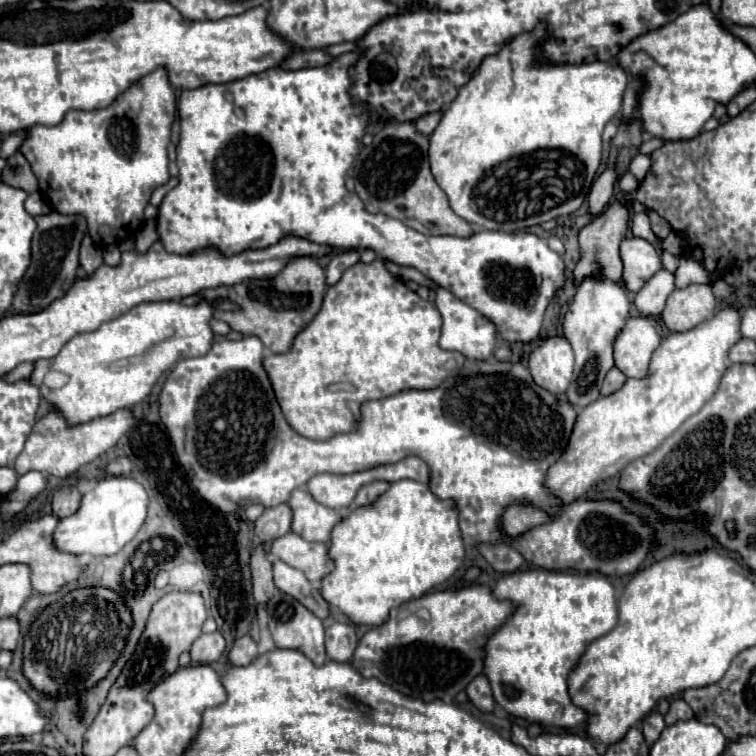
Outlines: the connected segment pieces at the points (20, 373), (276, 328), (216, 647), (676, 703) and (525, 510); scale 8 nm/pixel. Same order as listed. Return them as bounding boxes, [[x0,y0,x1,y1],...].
[[6,363,34,381],[202,257,326,353],[190,631,226,663],[664,699,694,725],[502,505,552,537]]

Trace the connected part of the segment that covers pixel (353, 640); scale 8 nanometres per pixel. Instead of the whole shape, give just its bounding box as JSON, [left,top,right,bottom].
[326,621,358,661]

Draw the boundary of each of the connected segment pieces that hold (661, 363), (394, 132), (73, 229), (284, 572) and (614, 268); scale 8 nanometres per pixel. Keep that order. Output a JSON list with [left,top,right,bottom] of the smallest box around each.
[[546,307,742,503],[352,121,476,235],[10,211,86,315],[274,561,330,619],[574,201,630,285]]

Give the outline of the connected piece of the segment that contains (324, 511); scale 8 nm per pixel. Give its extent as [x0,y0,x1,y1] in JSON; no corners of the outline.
[288,489,342,543]

